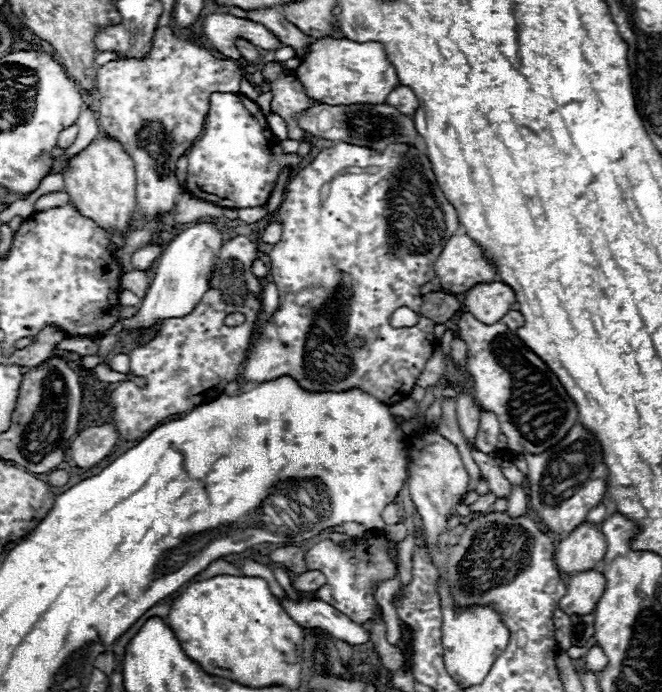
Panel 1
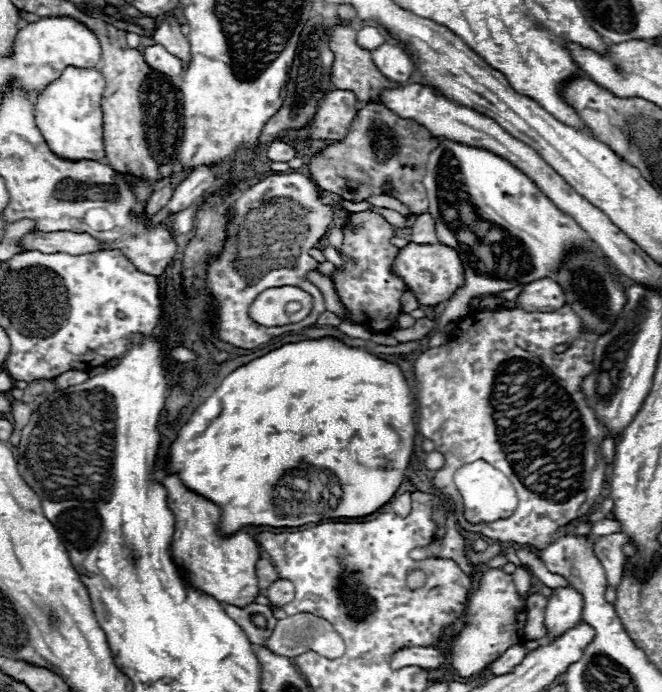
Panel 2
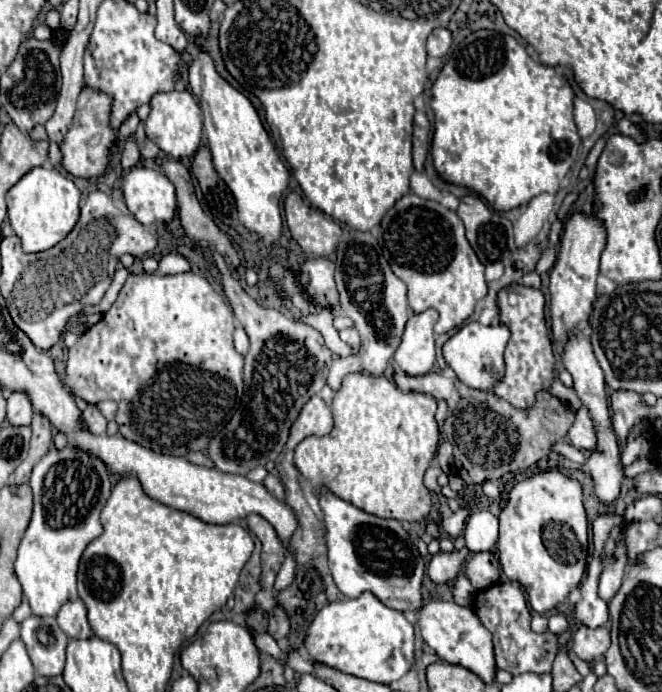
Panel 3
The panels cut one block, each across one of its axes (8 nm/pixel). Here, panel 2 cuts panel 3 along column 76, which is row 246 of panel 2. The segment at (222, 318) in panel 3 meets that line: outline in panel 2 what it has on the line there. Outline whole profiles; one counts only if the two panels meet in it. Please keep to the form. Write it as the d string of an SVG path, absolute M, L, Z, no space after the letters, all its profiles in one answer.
M372 210L364 212L354 212L346 220L344 228L344 242L340 250L340 258L344 260L344 268L338 270L334 268L332 272L332 284L334 290L340 298L340 302L346 308L348 318L354 324L388 324L394 326L398 322L398 314L402 312L400 298L406 292L406 284L396 272L392 270L394 258L398 256L398 248L390 244L394 238L394 228L392 224L386 222L380 214Z

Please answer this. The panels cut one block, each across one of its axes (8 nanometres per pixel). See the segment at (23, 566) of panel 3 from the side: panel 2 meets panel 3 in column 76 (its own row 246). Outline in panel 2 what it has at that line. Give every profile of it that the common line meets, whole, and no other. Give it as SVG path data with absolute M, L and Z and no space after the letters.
M440 138L440 142L430 154L424 174L424 188L430 200L428 212L434 218L438 242L460 254L466 272L466 284L450 298L442 312L442 322L464 318L472 296L510 290L550 276L574 244L586 242L600 252L586 232L568 214L562 214L510 162L488 150L458 144L448 138Z

